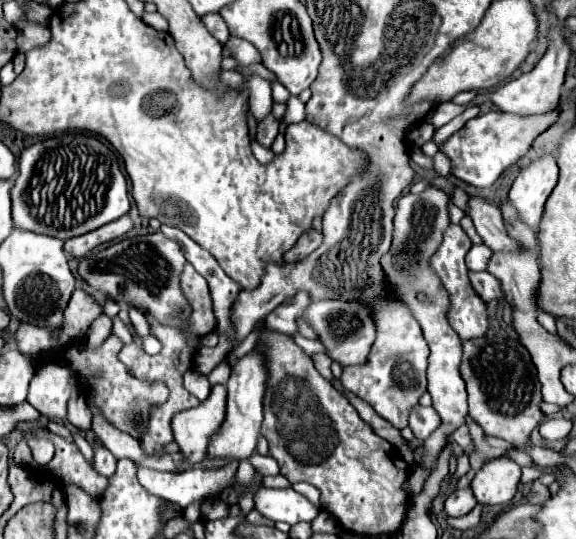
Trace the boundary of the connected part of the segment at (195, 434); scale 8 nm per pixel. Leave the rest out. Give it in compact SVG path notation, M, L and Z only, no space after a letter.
M215 385L211 395L199 407L175 413L171 419L173 441L179 445L183 455L179 471L193 469L199 465L199 461L203 461L211 433L215 433L225 419L225 399L225 387Z

